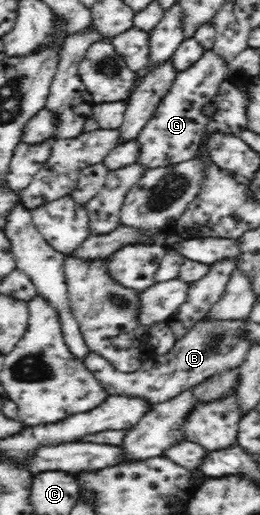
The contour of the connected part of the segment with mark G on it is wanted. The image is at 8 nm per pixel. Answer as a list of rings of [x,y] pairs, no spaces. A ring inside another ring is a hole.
[[[212,49],[206,50],[193,66],[178,72],[167,96],[157,104],[153,116],[136,136],[136,141],[140,143],[136,162],[145,168],[154,169],[195,158],[209,119],[203,114],[202,108],[215,101],[219,86],[229,79],[229,74],[228,63]]]

